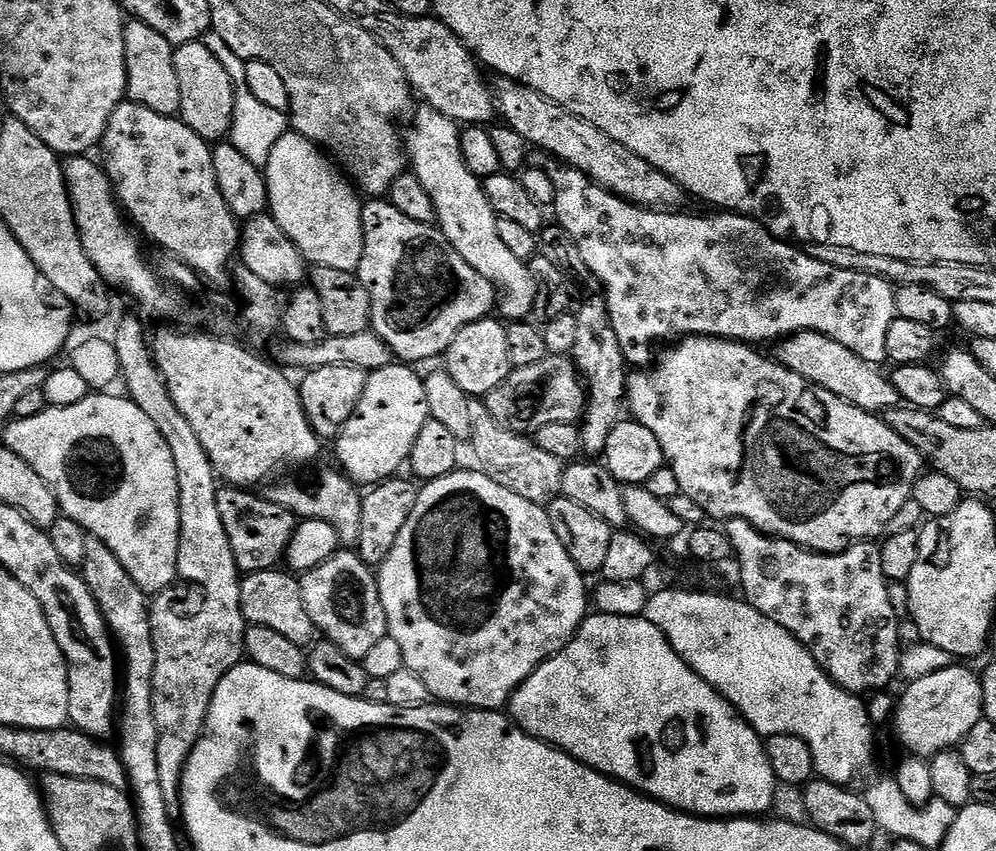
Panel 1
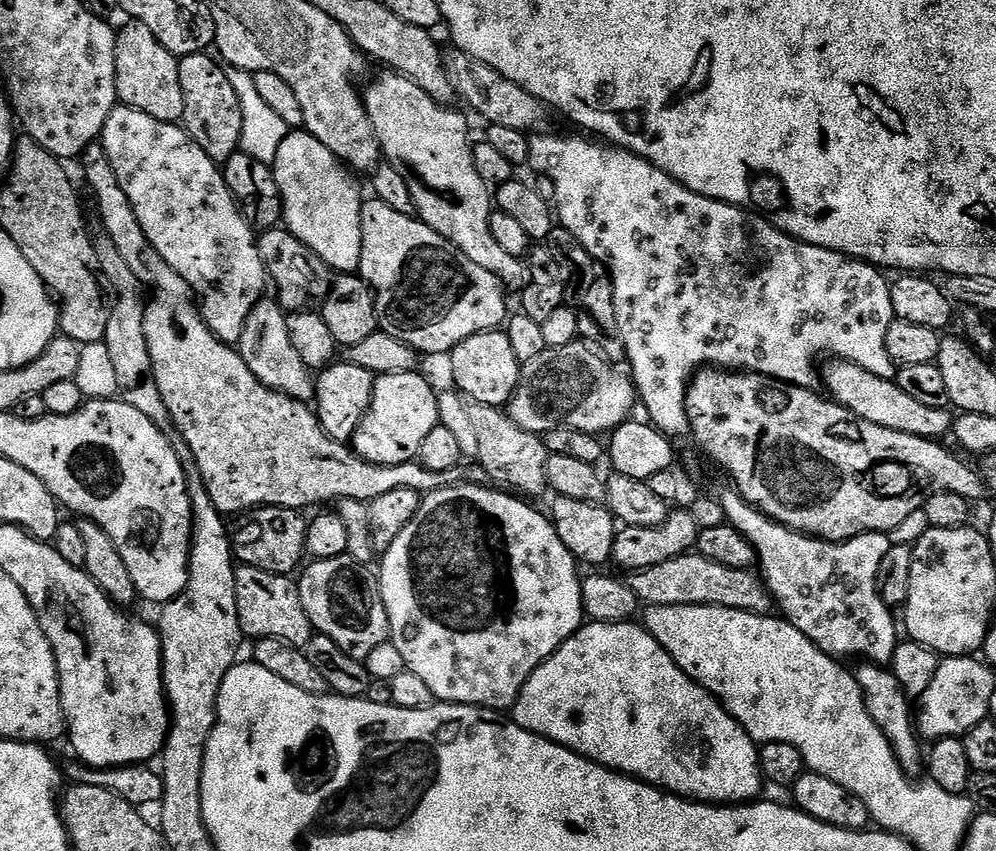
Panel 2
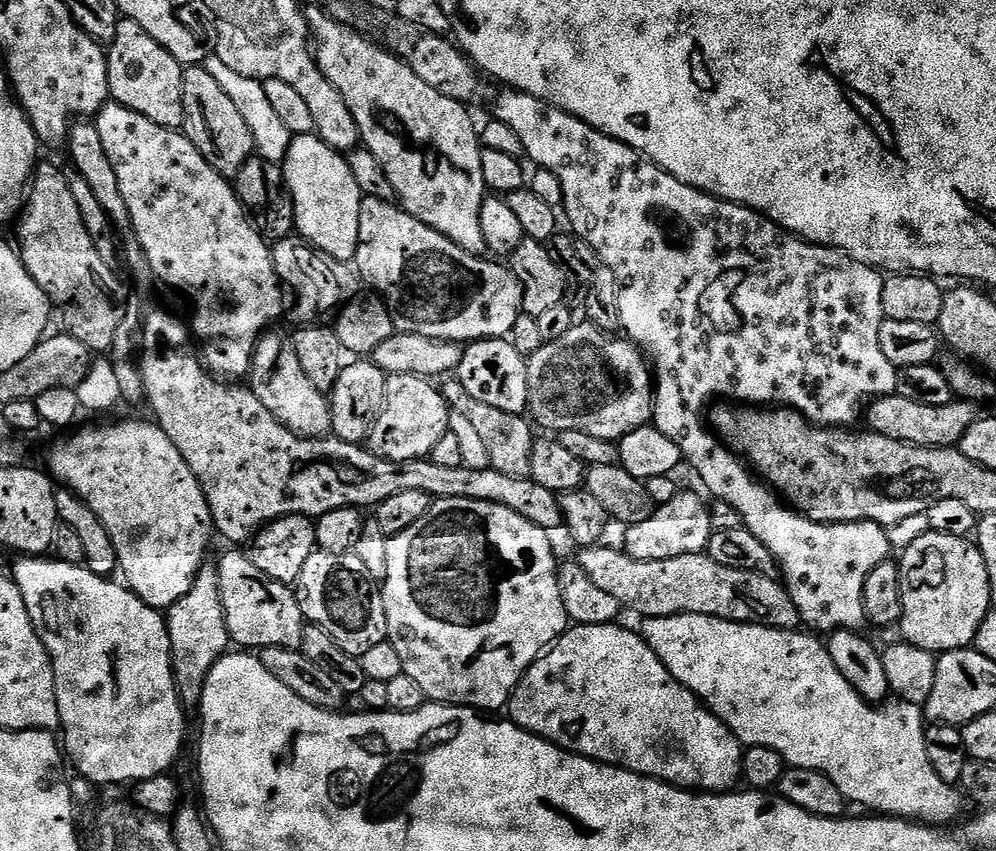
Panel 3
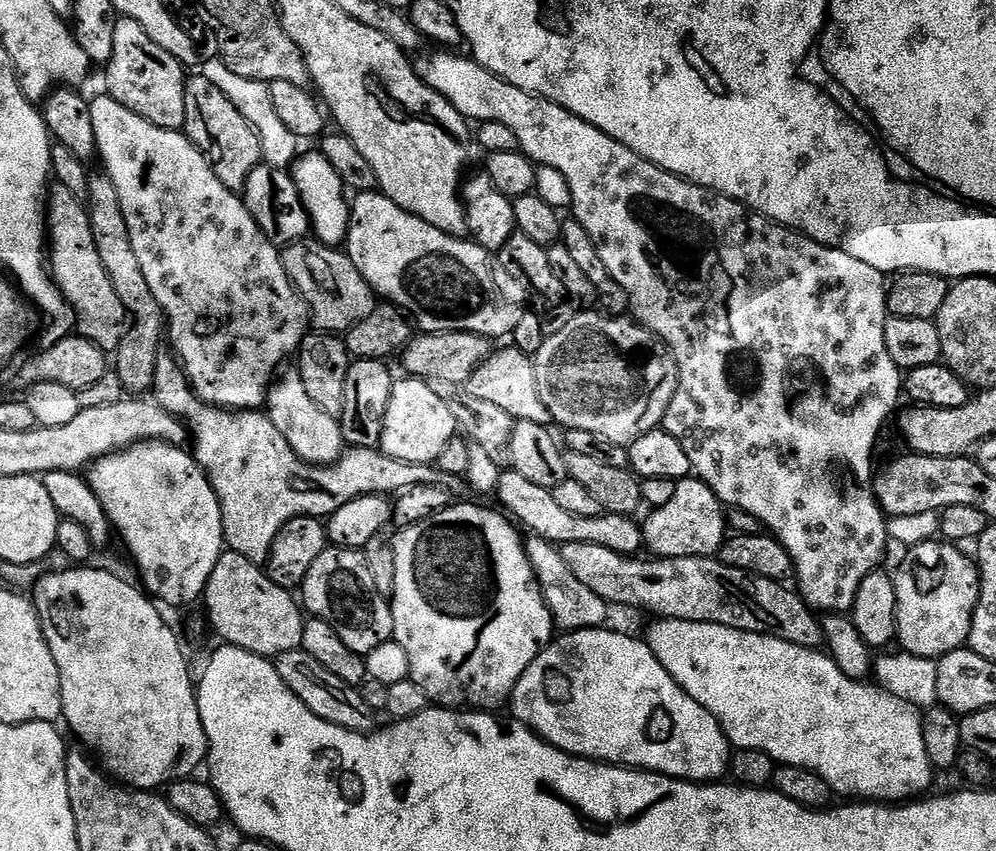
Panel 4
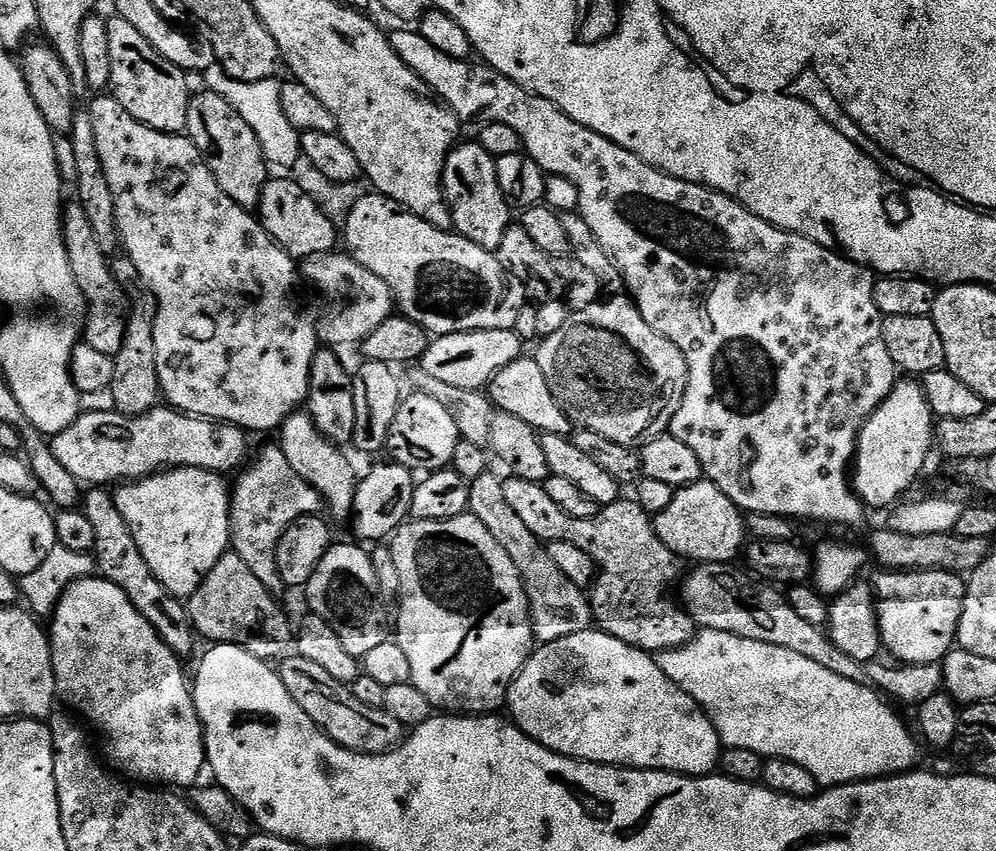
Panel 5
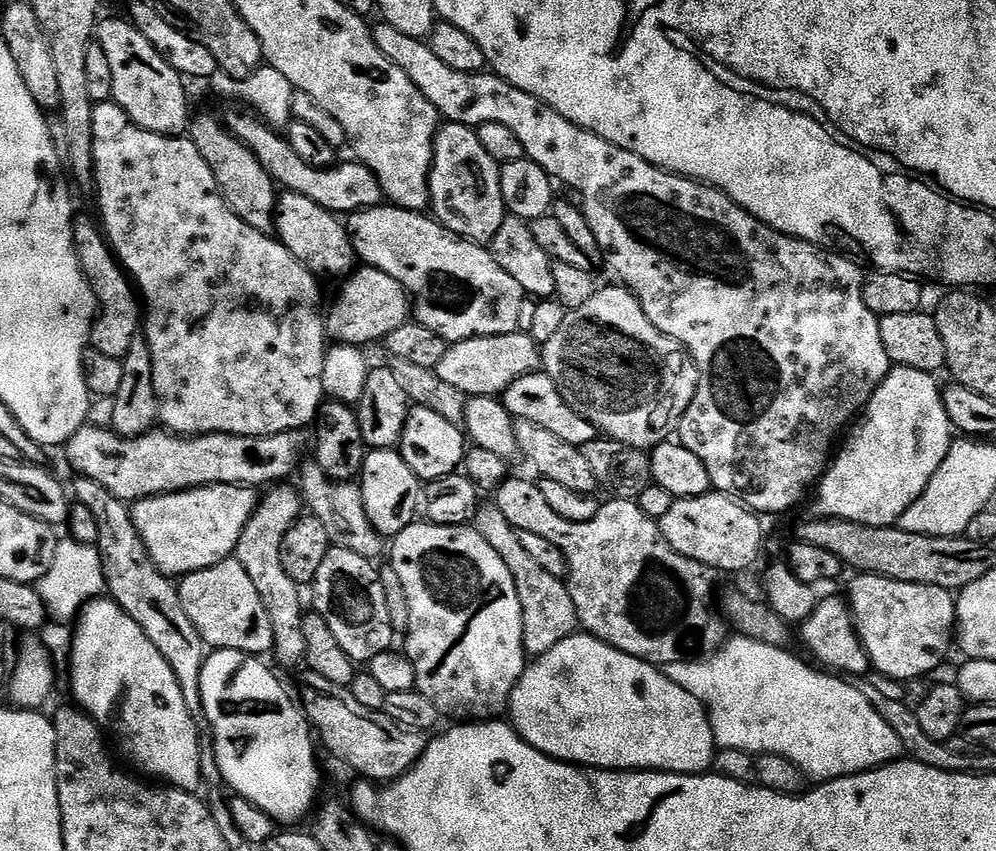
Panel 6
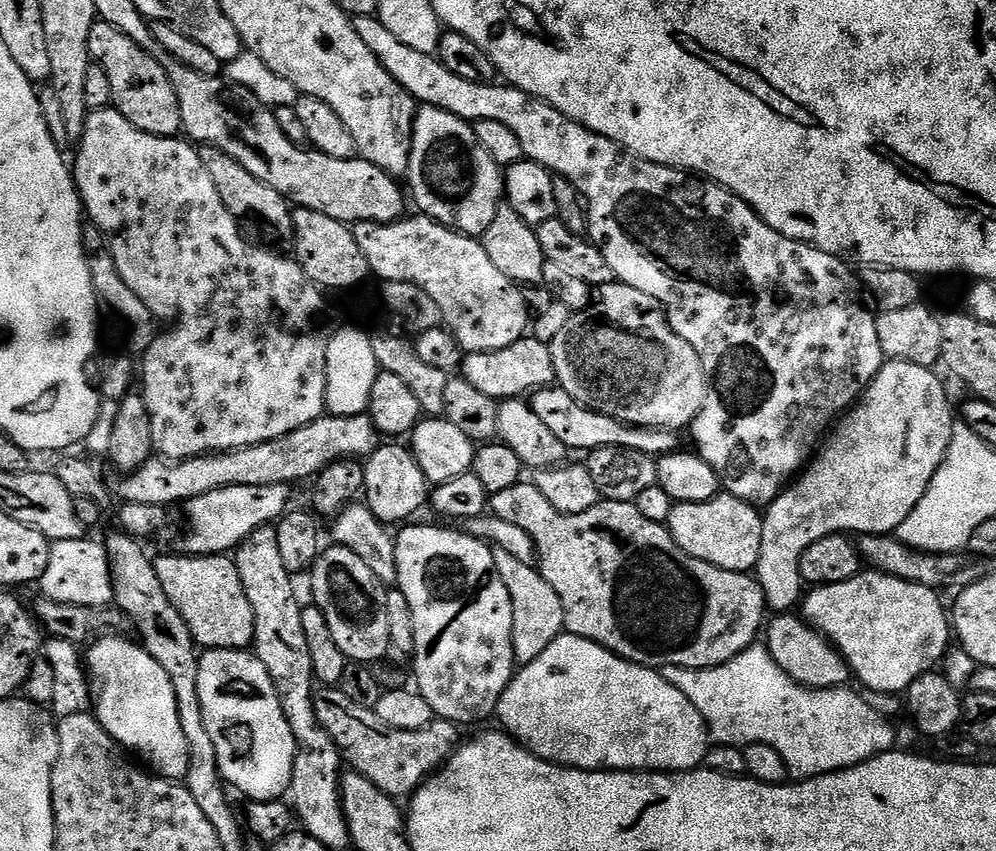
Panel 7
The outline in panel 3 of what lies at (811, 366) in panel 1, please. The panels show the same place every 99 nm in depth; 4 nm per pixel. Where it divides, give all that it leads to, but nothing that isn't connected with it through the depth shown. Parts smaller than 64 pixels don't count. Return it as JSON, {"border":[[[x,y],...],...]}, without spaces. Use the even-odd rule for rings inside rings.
{"border":[[[893,394],[875,397],[867,405],[866,420],[867,416],[867,427],[879,436],[894,438],[903,444],[915,444],[917,448],[951,448],[959,445],[966,430],[970,430],[978,418],[978,408],[959,398],[946,406],[918,406],[918,402],[910,402],[910,398]]]}

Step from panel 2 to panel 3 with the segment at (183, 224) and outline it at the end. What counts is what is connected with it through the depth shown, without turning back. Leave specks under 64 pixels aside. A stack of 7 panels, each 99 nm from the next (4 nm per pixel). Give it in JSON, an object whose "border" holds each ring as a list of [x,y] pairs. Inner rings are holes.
{"border":[[[115,102],[105,104],[96,113],[94,122],[98,126],[98,134],[102,137],[102,147],[105,148],[106,155],[110,158],[110,166],[114,166],[114,174],[118,178],[118,187],[122,189],[122,199],[126,202],[126,210],[130,210],[131,235],[138,238],[138,242],[142,246],[142,250],[152,267],[152,276],[155,279],[160,279],[164,284],[169,284],[172,288],[177,288],[180,292],[185,292],[192,299],[192,304],[196,307],[196,313],[193,314],[192,320],[190,319],[190,331],[197,341],[205,340],[204,348],[202,344],[203,359],[221,377],[247,377],[248,372],[252,368],[252,355],[256,349],[256,341],[279,321],[276,319],[284,312],[286,289],[281,284],[278,274],[274,270],[269,241],[265,240],[260,235],[260,231],[256,229],[256,225],[250,219],[244,205],[236,197],[235,187],[225,177],[221,176],[218,170],[214,170],[214,166],[210,166],[210,162],[206,162],[206,158],[202,158],[202,154],[198,154],[198,150],[191,144],[183,131],[158,126],[154,122],[150,122],[150,118],[142,118],[142,114],[138,114],[129,108],[123,108],[121,104]]]}

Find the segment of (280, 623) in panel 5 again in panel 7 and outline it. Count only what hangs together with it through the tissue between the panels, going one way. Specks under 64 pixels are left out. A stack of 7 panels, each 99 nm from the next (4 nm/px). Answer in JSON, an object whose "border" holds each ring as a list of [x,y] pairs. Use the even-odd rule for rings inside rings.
{"border":[[[228,554],[214,556],[159,556],[155,557],[158,580],[166,590],[166,596],[182,614],[186,626],[201,649],[247,649],[256,638],[254,610],[250,598],[238,578],[238,566]]]}

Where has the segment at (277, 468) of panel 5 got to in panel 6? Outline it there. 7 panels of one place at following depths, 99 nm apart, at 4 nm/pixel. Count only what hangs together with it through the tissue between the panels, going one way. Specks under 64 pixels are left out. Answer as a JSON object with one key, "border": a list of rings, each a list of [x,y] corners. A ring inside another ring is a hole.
{"border":[[[288,486],[269,487],[259,497],[254,514],[242,530],[242,538],[238,538],[234,559],[244,567],[246,574],[250,574],[250,582],[254,582],[258,589],[266,614],[270,614],[270,626],[274,630],[274,657],[278,663],[292,668],[296,663],[299,665],[306,654],[306,638],[302,638],[300,629],[306,608],[300,605],[301,585],[296,584],[282,566],[282,538],[302,514],[302,496],[295,487],[284,487]]]}

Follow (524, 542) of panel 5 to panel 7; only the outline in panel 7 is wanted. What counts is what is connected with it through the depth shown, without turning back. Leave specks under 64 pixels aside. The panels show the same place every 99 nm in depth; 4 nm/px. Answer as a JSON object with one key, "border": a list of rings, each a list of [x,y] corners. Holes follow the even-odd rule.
{"border":[[[495,549],[494,562],[498,566],[498,574],[502,574],[502,582],[506,582],[506,590],[510,590],[510,602],[514,606],[514,630],[512,645],[517,665],[523,666],[534,662],[550,642],[554,642],[565,631],[562,598],[554,594],[554,586],[542,578],[539,567],[518,562],[509,551]]]}

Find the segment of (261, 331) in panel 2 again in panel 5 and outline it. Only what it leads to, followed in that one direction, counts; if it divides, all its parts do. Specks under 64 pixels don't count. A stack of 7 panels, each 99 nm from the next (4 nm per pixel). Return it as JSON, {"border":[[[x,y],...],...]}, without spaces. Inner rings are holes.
{"border":[[[297,410],[285,418],[278,429],[278,446],[286,454],[286,462],[314,490],[318,490],[321,501],[332,511],[331,519],[347,521],[352,515],[352,504],[356,501],[356,486],[358,472],[352,469],[352,464],[343,456],[341,449],[326,439],[318,430],[307,411]]]}

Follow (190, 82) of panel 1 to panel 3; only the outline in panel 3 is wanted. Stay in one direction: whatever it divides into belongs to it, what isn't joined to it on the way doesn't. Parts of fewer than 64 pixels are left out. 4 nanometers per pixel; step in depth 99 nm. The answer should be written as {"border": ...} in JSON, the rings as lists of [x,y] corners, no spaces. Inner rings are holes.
{"border":[[[203,66],[184,68],[182,78],[182,98],[184,99],[184,127],[182,129],[188,140],[196,147],[198,154],[214,166],[225,178],[235,177],[236,172],[254,155],[256,143],[254,134],[250,134],[250,126],[246,126],[246,118],[234,106],[230,94],[218,86],[214,74]]]}

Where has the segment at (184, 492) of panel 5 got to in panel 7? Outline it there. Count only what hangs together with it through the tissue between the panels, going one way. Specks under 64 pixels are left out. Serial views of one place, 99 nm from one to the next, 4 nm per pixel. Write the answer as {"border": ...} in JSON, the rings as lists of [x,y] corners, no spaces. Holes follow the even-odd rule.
{"border":[[[289,485],[274,486],[230,486],[210,490],[198,498],[187,501],[188,537],[184,540],[183,551],[190,556],[214,556],[228,554],[240,547],[241,542],[256,528],[269,527],[289,511]]]}

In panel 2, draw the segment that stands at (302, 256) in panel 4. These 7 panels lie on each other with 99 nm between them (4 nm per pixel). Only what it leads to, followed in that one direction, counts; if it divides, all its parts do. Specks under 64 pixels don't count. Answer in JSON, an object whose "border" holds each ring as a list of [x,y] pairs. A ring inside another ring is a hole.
{"border":[[[277,226],[268,232],[259,233],[260,257],[268,271],[268,279],[280,291],[278,303],[285,312],[291,314],[309,307],[311,300],[319,301],[332,288],[334,273],[318,254],[314,254],[287,227]]]}

